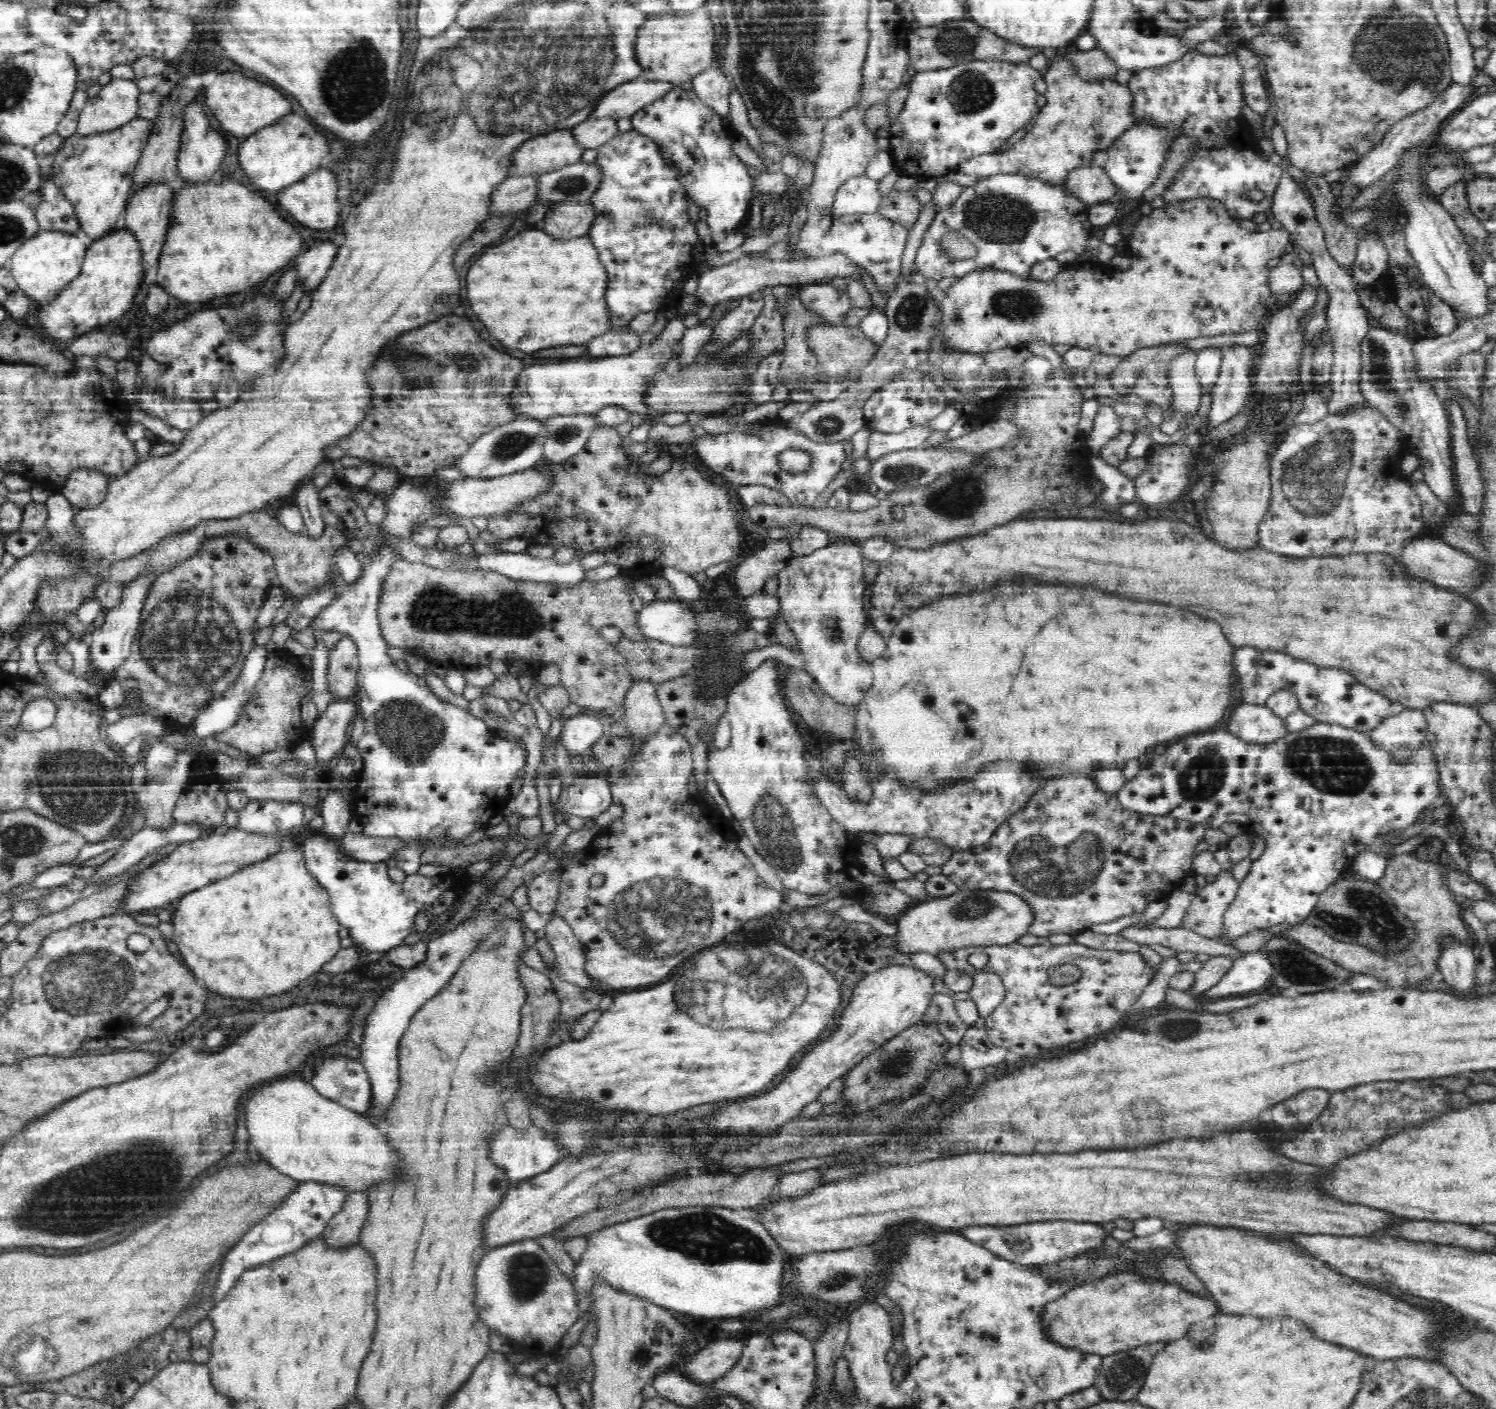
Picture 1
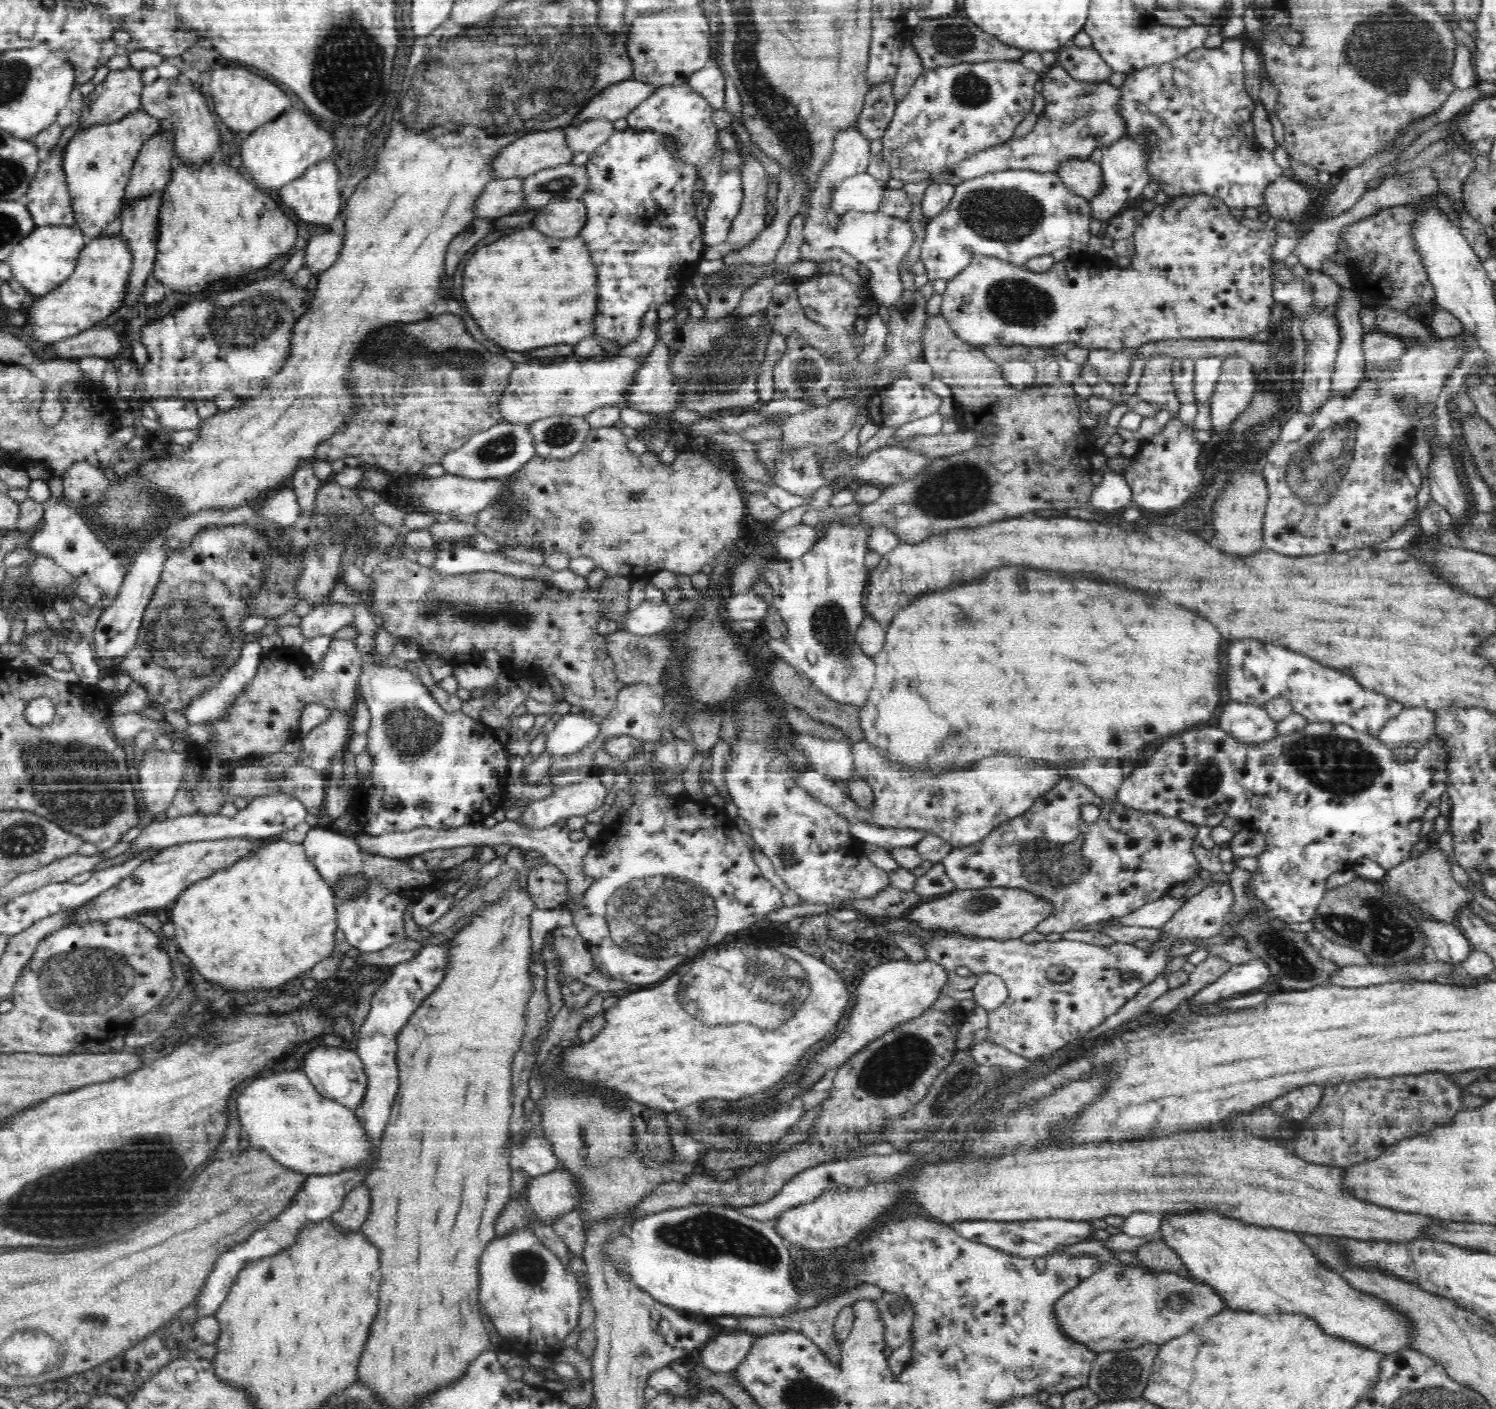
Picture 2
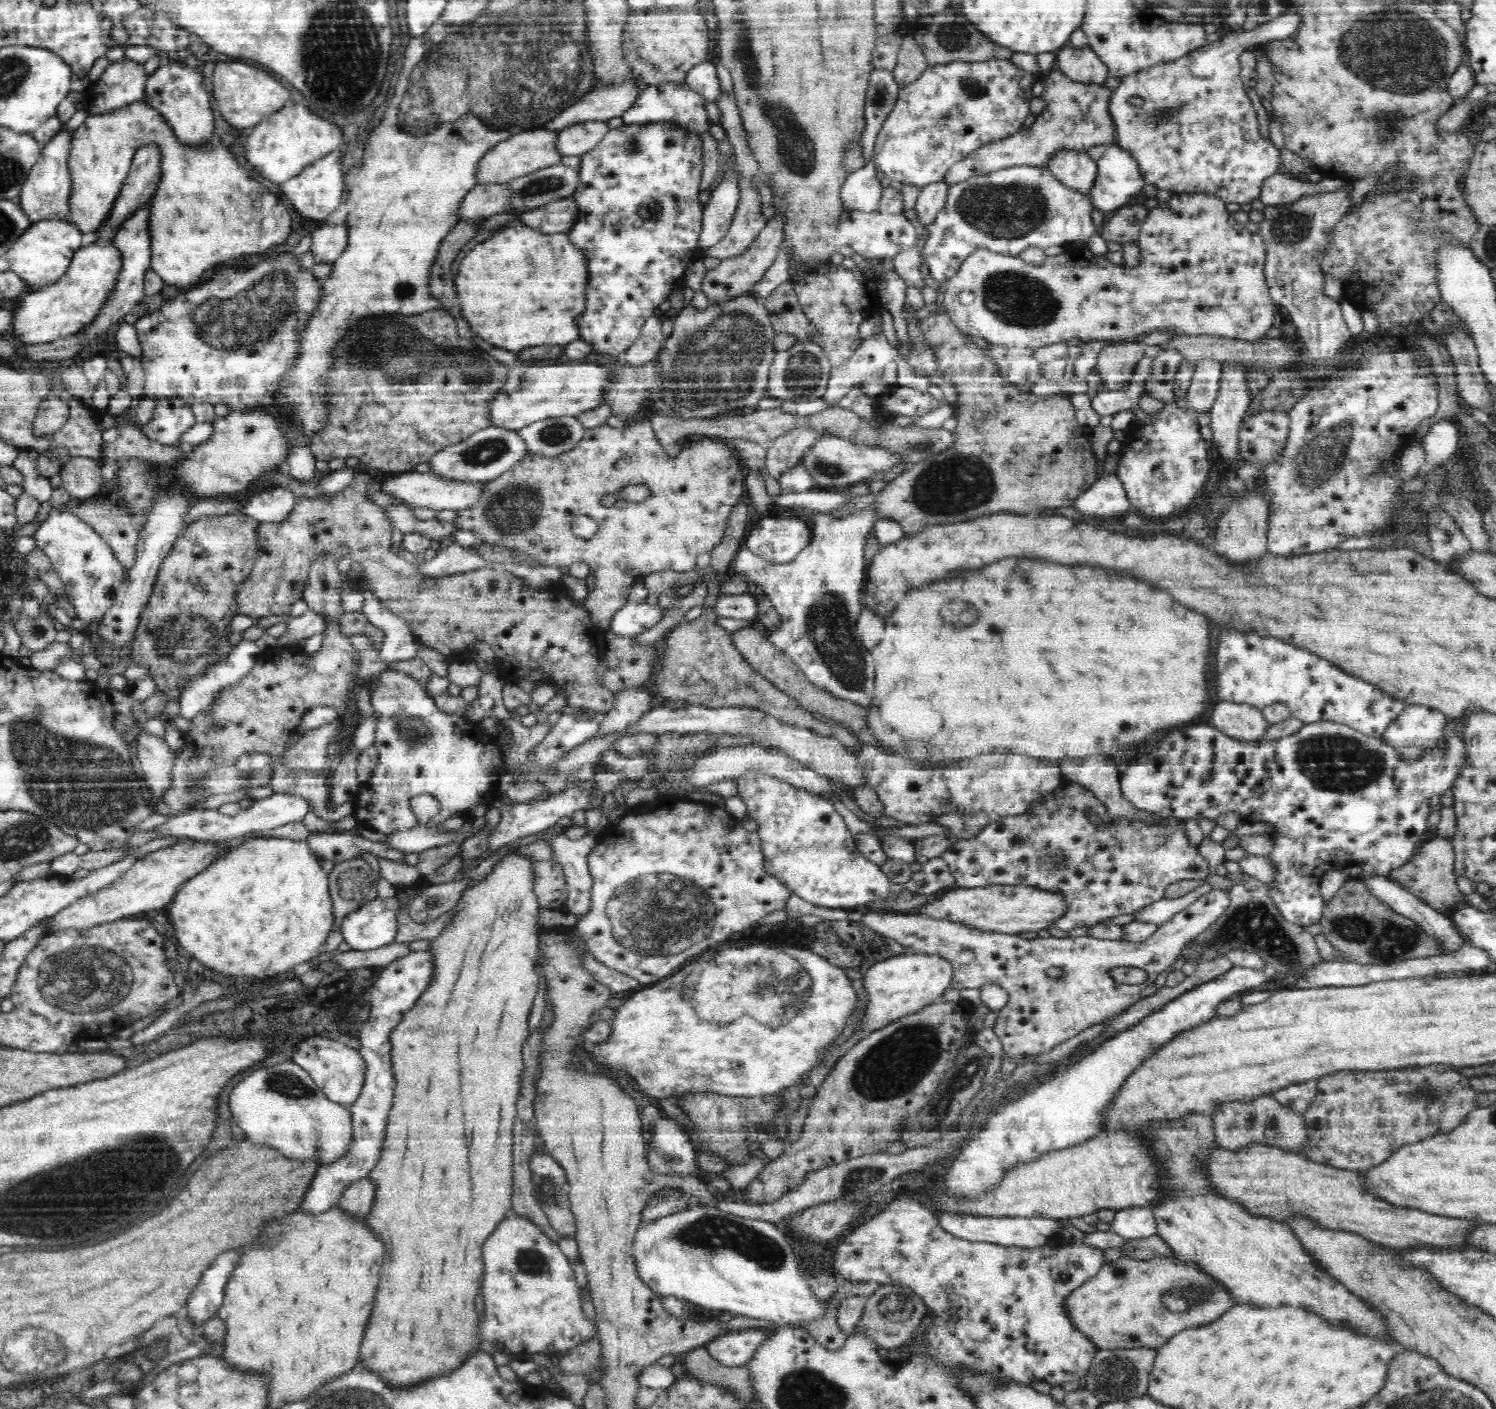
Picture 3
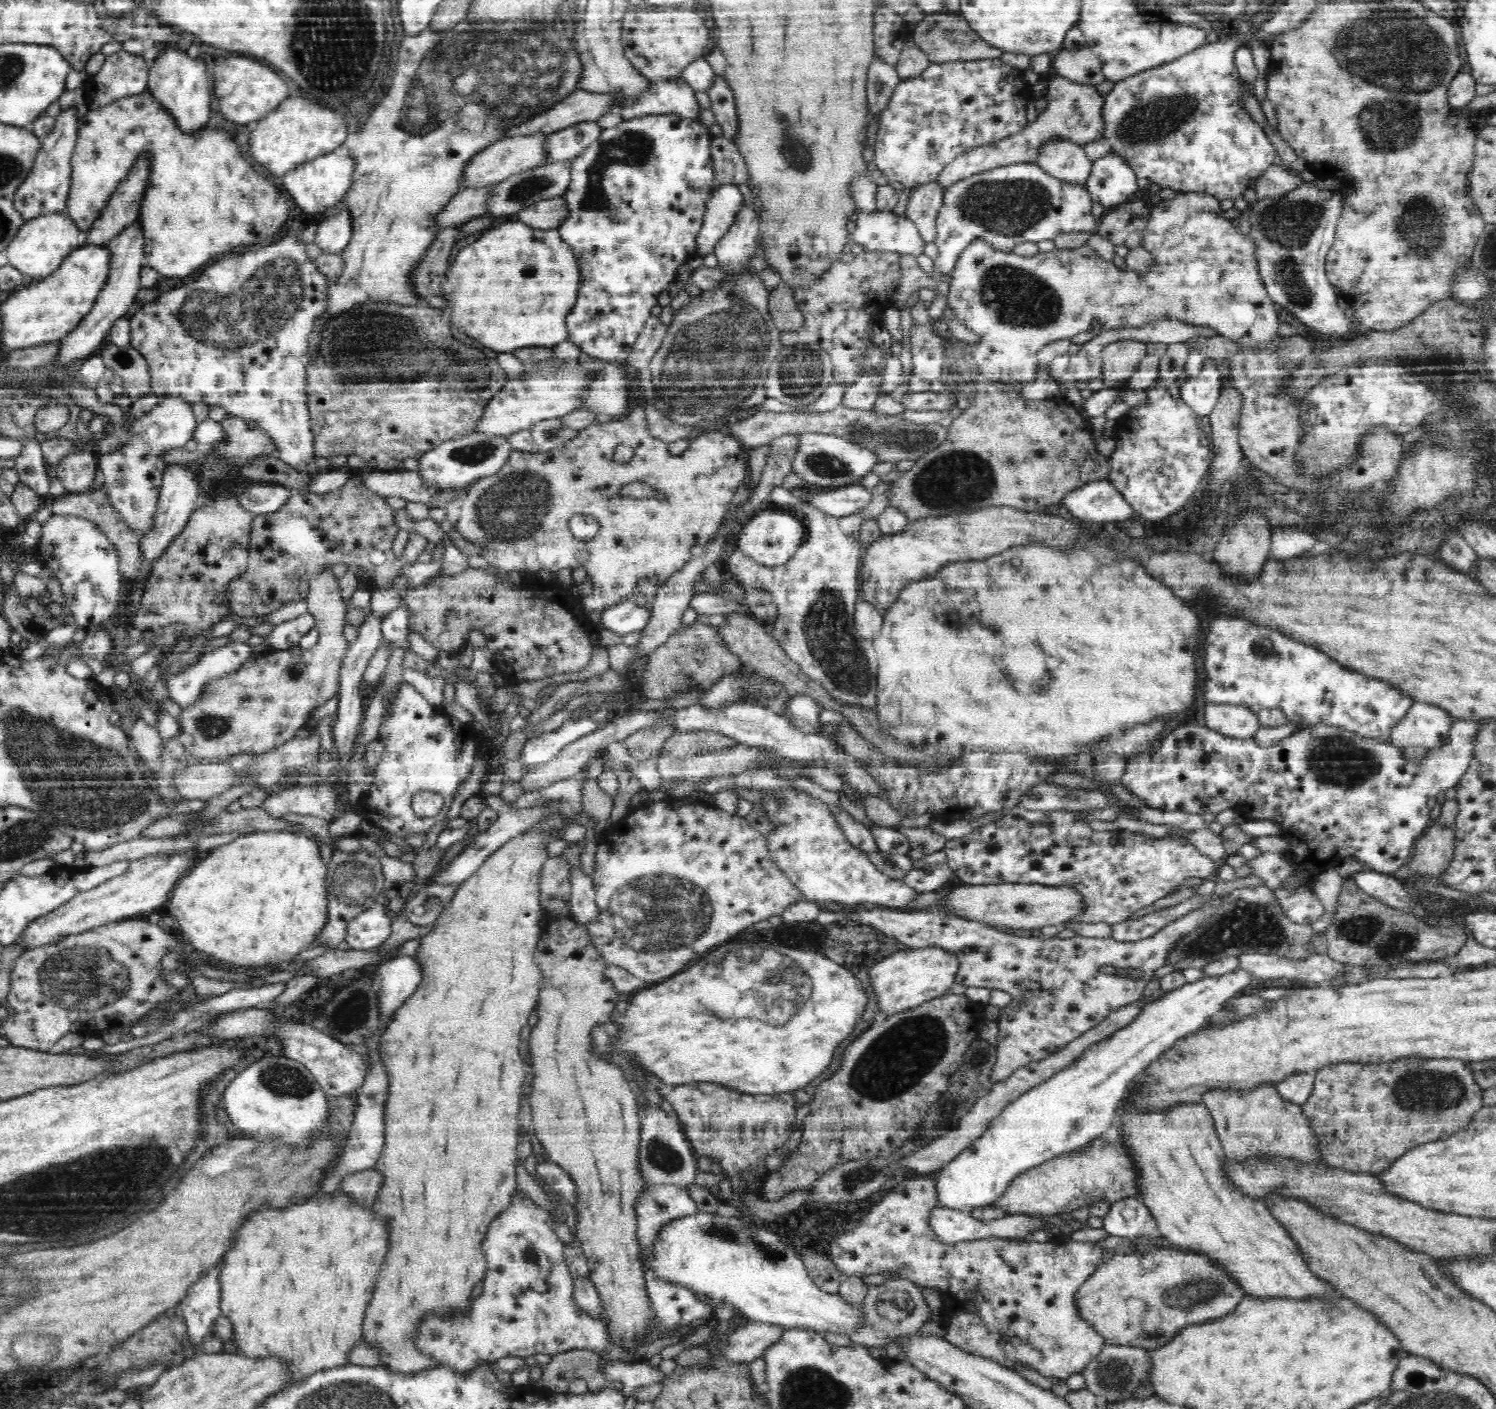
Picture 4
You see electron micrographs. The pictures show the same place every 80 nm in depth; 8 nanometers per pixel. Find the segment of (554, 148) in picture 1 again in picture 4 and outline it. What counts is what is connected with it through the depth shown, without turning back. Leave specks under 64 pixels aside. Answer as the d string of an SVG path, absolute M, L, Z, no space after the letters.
M536 132L524 136L510 136L492 143L492 148L488 148L488 152L480 151L472 158L472 168L468 168L468 188L491 187L513 174L548 164L550 155L546 151L546 140L546 133Z

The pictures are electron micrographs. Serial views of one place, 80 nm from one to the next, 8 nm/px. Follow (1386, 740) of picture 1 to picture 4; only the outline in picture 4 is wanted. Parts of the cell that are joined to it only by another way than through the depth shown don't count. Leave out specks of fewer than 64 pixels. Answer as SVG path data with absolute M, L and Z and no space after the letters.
M1414 702L1392 728L1390 743L1400 750L1410 746L1422 746L1427 750L1442 747L1447 743L1450 726L1455 720L1440 707Z

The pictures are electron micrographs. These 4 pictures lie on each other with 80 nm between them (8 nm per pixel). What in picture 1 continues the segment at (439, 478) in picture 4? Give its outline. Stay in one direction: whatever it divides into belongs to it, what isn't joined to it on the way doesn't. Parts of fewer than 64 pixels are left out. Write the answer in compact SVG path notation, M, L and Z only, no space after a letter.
M537 418L514 419L512 422L493 428L490 432L485 432L474 440L468 450L459 456L455 467L465 476L475 479L503 477L510 473L528 470L544 458L542 443L542 420Z

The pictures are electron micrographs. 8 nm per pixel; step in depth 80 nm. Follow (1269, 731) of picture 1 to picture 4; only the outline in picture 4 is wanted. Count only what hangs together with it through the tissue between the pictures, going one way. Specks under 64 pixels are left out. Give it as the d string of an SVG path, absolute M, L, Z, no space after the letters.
M1212 704L1204 706L1204 724L1220 734L1237 738L1252 739L1262 726L1254 710L1236 704Z

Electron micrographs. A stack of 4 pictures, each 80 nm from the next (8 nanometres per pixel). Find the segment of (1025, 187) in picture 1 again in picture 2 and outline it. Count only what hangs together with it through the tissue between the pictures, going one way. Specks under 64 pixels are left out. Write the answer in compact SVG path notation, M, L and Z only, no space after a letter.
M1008 170L990 173L963 181L955 186L948 206L931 218L925 226L920 258L930 281L949 280L966 268L973 255L1000 259L1024 267L1028 260L1050 255L1059 248L1070 248L1086 253L1090 238L1090 201L1071 191L1058 175L1038 175L1028 170Z

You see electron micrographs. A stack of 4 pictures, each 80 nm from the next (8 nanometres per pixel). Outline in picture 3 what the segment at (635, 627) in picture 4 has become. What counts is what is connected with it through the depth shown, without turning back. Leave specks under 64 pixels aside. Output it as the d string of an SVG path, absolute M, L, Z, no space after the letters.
M644 600L640 603L626 602L624 606L612 616L609 630L620 636L638 635L656 626L664 612L656 605Z

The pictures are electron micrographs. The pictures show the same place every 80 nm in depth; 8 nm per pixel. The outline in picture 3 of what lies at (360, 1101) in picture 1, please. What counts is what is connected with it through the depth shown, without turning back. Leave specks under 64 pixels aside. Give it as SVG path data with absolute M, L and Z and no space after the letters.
M310 1036L296 1045L292 1061L310 1073L318 1088L332 1102L350 1106L361 1093L367 1066L358 1049L352 1049L345 1041L324 1036Z

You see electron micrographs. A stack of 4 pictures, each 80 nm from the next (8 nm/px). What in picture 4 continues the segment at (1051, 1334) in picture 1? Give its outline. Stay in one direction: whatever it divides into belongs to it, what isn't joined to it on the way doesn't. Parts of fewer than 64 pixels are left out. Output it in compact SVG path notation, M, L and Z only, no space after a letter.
M1172 1246L1146 1252L1116 1254L1106 1259L1084 1284L1080 1285L1073 1302L1079 1318L1096 1331L1097 1336L1107 1346L1140 1347L1146 1350L1157 1349L1168 1344L1183 1328L1209 1320L1219 1319L1231 1313L1246 1296L1241 1288L1223 1274L1222 1269L1214 1267L1205 1256L1175 1250Z

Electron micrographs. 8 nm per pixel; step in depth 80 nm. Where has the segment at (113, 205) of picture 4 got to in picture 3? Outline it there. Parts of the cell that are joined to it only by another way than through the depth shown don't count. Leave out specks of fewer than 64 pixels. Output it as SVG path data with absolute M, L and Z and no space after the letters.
M146 144L134 155L126 182L111 208L102 228L117 228L124 224L142 205L147 204L158 190L161 177L161 150L155 144Z

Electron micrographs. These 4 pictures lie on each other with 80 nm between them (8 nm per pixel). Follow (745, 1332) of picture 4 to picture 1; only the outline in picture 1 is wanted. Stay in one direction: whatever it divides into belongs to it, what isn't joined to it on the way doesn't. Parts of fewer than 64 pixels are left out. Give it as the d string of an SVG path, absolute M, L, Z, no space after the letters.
M714 1339L693 1356L687 1364L684 1377L688 1374L690 1378L700 1382L714 1382L736 1365L743 1350L744 1341Z

